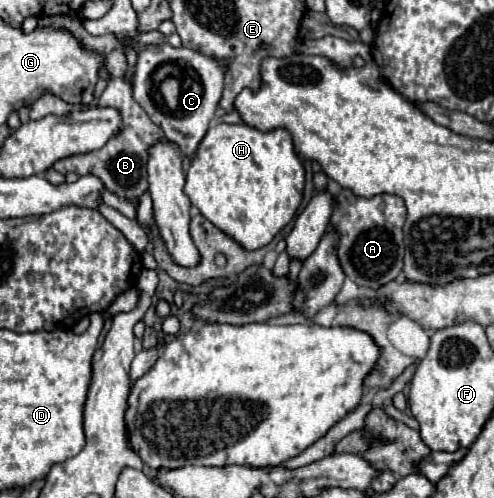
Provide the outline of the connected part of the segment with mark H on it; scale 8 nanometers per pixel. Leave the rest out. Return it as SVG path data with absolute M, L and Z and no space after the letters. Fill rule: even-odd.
M216 124L204 136L196 156L186 174L186 194L200 214L214 222L218 230L230 234L244 250L258 250L272 242L272 238L296 216L304 194L304 168L294 150L288 130L260 132L246 124Z

